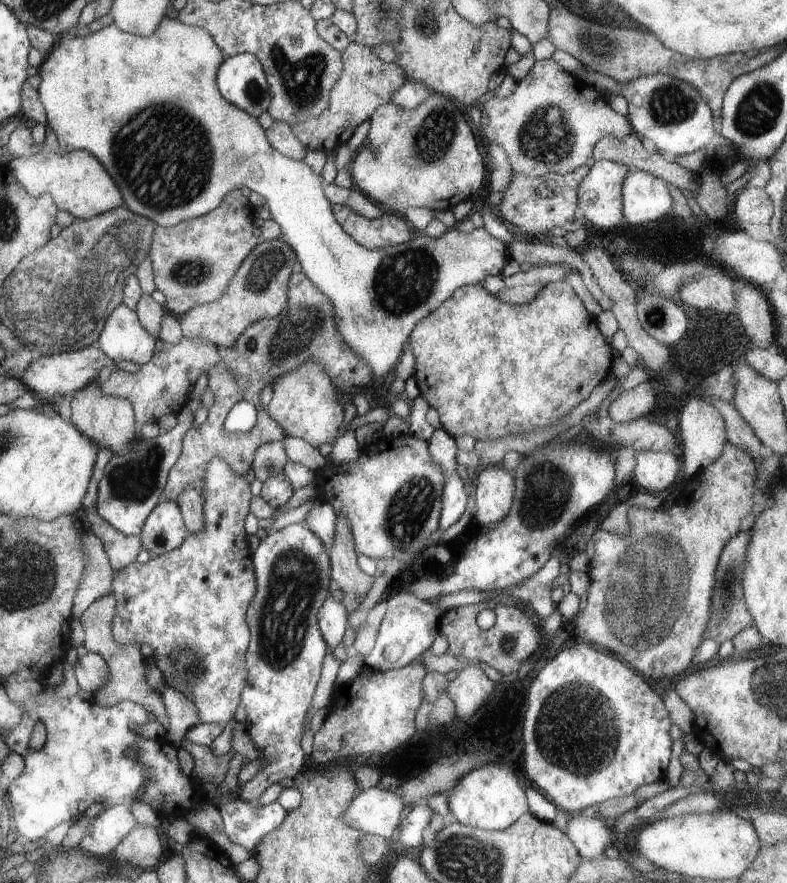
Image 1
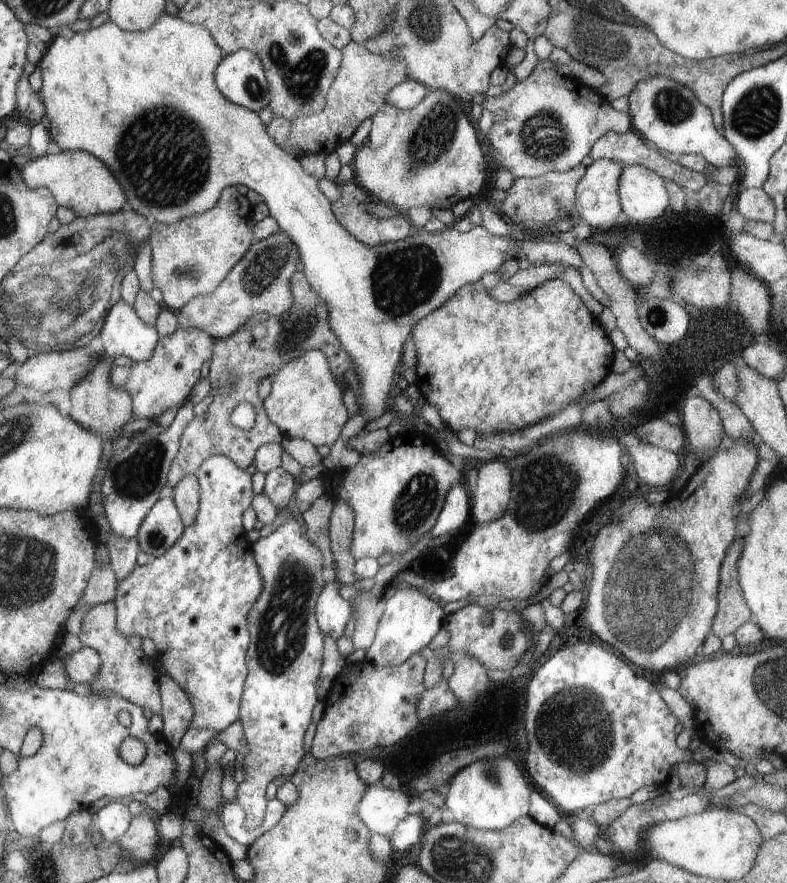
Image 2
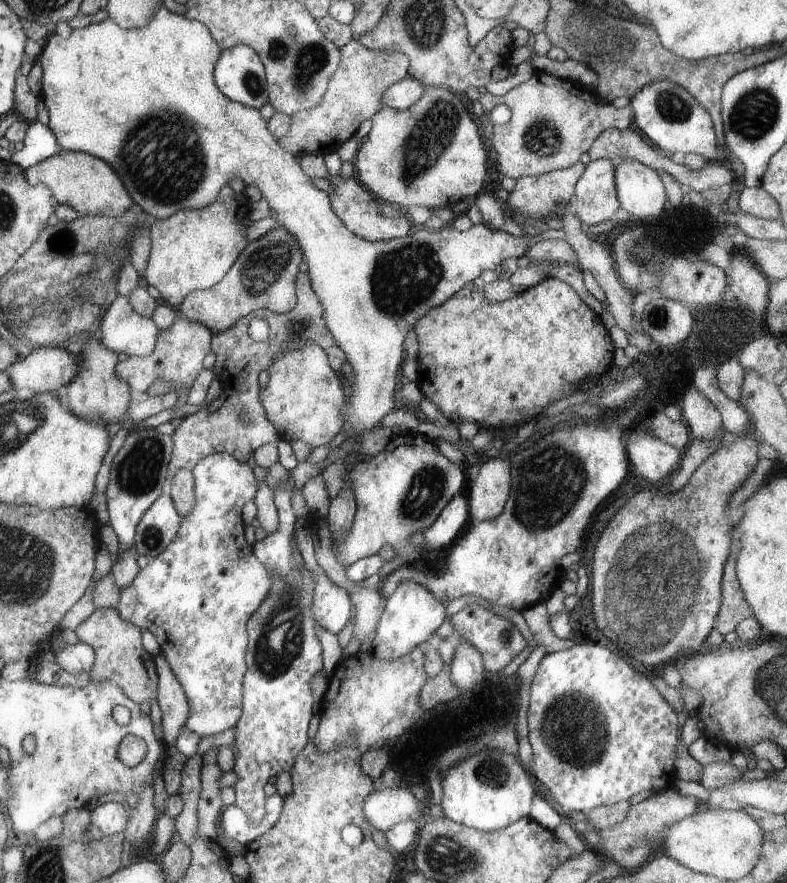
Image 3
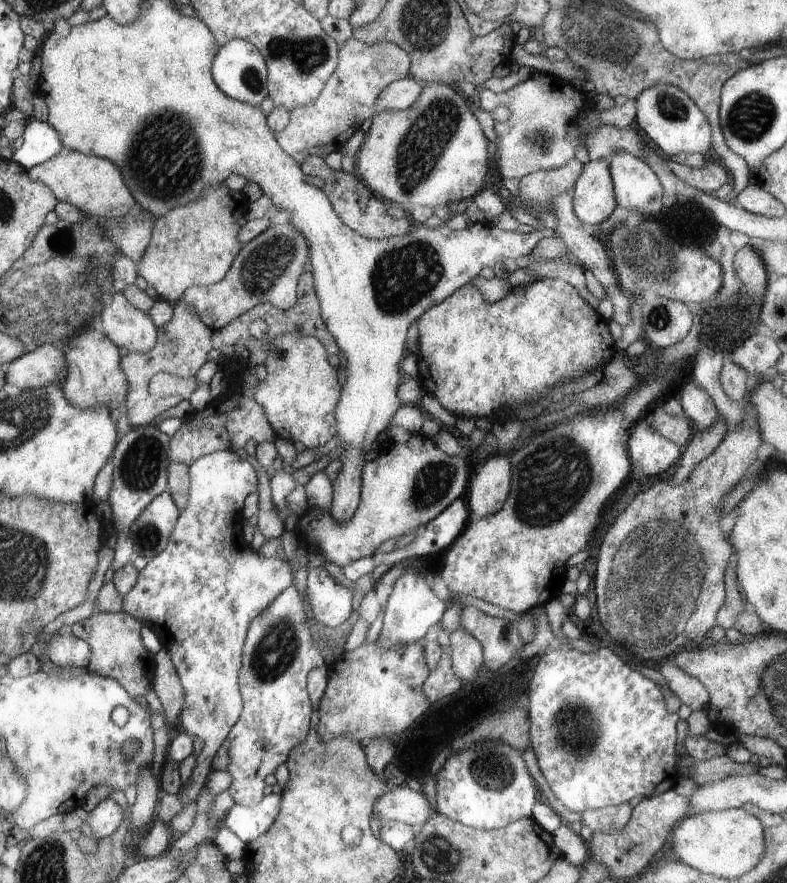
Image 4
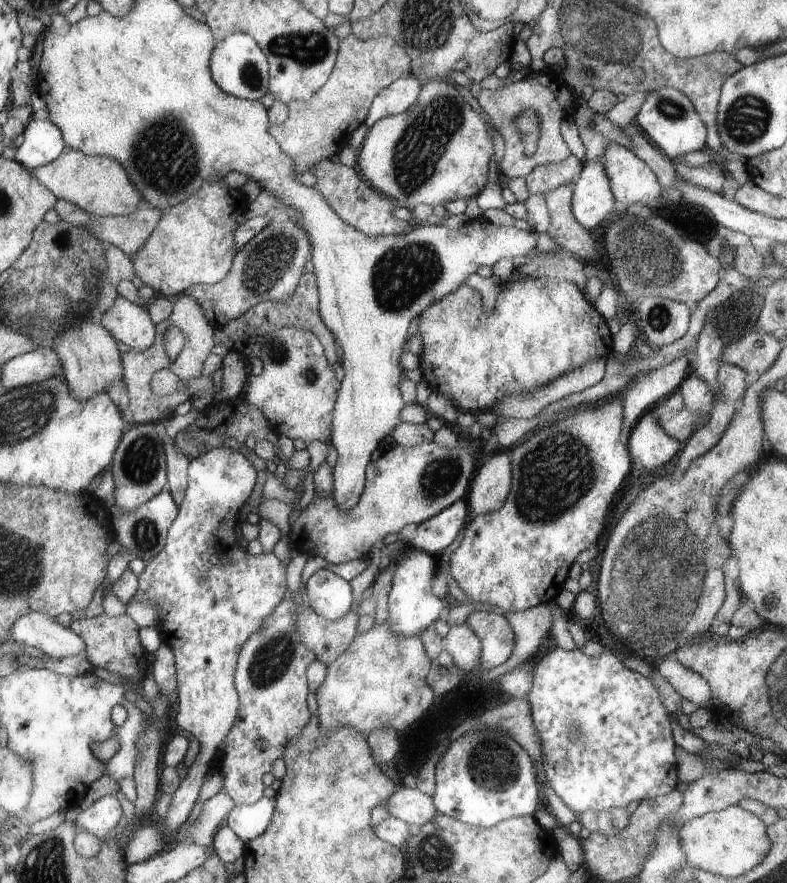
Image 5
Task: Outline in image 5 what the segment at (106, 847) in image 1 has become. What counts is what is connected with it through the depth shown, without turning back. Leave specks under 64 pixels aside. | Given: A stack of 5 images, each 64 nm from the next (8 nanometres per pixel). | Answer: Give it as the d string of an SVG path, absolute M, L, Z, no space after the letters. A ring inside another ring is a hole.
M103 796L87 810L79 810L79 814L75 816L75 826L77 830L83 830L101 840L103 836L113 832L113 826L119 822L119 816L121 806L115 796Z

